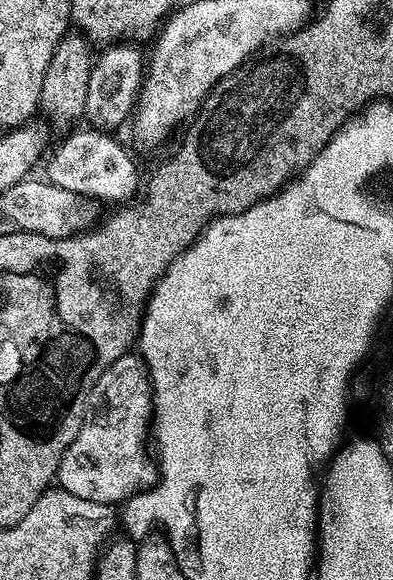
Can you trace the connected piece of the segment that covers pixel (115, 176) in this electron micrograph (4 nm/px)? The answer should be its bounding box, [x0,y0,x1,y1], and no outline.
[46,127,141,203]

